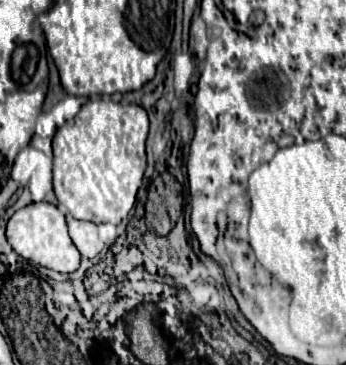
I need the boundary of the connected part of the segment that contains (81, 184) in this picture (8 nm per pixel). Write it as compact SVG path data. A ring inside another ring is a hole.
M89 100L81 106L81 112L73 118L73 122L67 122L65 126L61 126L53 138L53 152L55 152L55 162L53 162L53 190L55 196L59 200L59 206L63 206L73 218L77 220L89 220L98 226L98 234L100 240L103 242L103 250L108 249L113 245L116 239L125 232L129 222L129 212L134 208L137 190L141 186L143 176L145 173L145 166L147 166L147 158L145 158L145 140L147 140L147 132L149 132L149 118L147 112L137 106L137 104L117 104L111 100Z

